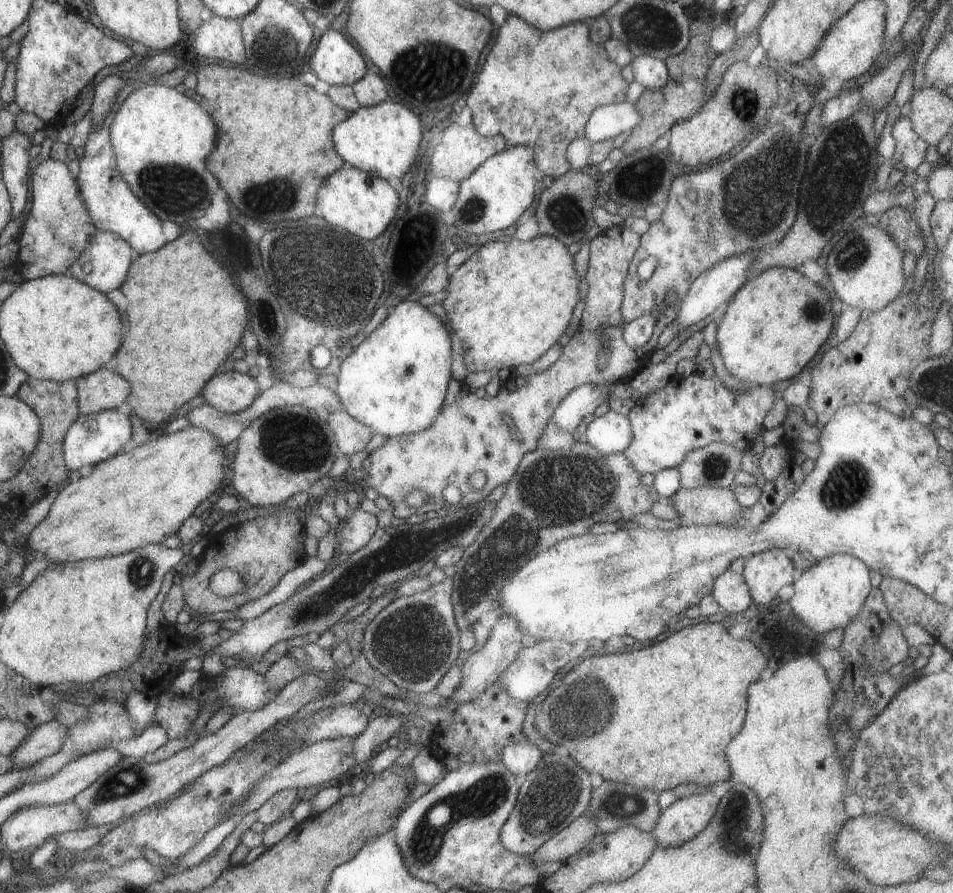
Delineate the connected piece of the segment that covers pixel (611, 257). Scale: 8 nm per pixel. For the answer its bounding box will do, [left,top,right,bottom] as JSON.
[578,224,639,332]

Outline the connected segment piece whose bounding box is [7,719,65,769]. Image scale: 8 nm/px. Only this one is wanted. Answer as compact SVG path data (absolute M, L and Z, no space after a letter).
M53 719L32 728L19 746L7 756L11 760L11 768L25 768L51 753L55 754L61 748L63 736L65 736L65 727Z

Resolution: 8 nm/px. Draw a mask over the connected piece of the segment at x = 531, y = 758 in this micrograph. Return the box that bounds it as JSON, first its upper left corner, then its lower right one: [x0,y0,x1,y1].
[502,739,542,779]

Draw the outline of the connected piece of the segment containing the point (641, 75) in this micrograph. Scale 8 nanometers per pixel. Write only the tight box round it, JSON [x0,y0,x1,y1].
[630,55,668,89]

